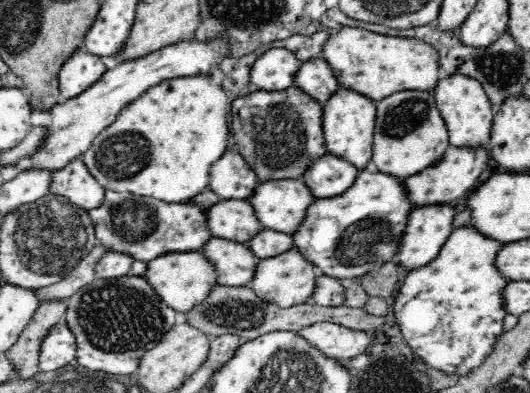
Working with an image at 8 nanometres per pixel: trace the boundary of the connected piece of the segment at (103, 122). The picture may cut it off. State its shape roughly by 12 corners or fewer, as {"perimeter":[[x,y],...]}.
{"perimeter":[[231,36],[168,43],[121,61],[52,108],[25,167],[82,157],[123,109],[174,78],[237,66]]}

